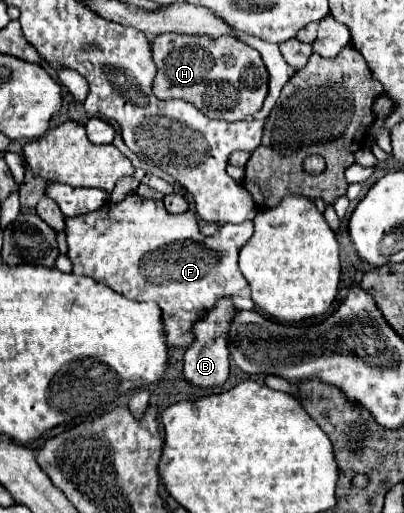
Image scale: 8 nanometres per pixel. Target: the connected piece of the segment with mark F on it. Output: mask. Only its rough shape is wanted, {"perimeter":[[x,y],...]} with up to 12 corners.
{"perimeter":[[136,193],[68,217],[76,275],[156,301],[172,347],[248,289],[252,221],[204,237]]}

